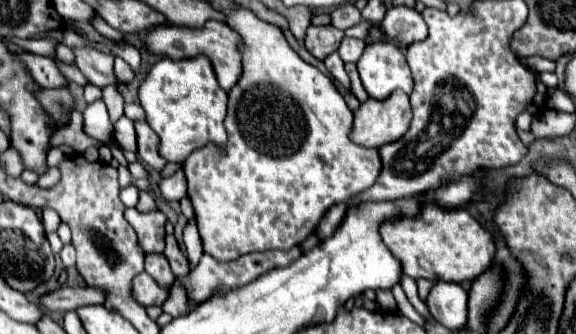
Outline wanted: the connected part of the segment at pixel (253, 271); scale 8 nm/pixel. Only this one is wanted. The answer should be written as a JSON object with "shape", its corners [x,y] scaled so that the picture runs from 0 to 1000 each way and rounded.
{"shape":[[[507,746],[497,757],[497,751],[455,751],[455,757],[431,757],[410,781],[399,781],[399,787],[382,787],[382,781],[372,781],[365,763],[354,763],[347,775],[347,787],[333,805],[333,817],[326,829],[316,829],[313,847],[323,871],[323,895],[326,907],[351,907],[358,901],[361,889],[368,889],[382,859],[392,859],[392,865],[406,865],[406,859],[420,859],[434,841],[441,841],[444,829],[458,823],[462,811],[476,805],[476,799],[497,799],[503,793],[510,775],[517,769],[517,757],[507,757]]]}

